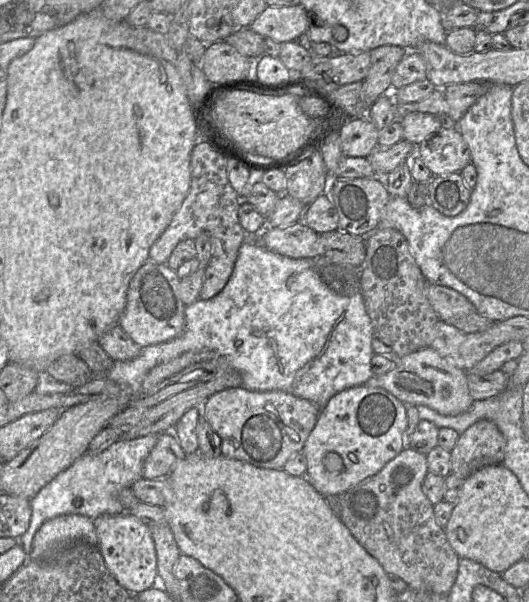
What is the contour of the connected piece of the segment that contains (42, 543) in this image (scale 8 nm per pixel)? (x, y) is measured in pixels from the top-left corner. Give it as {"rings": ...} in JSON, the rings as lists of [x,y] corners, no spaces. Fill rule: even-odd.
{"rings":[[[78,514],[54,517],[45,521],[36,531],[30,558],[33,561],[47,552],[56,552],[59,546],[69,546],[76,542],[98,547],[99,540],[93,520]]]}

